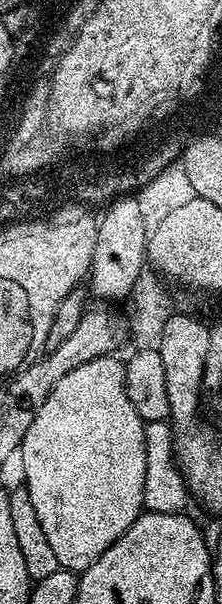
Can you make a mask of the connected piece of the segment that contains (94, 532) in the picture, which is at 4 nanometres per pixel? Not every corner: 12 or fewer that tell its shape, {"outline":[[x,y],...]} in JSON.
{"outline":[[113,355],[55,383],[23,488],[78,575],[143,512],[145,422]]}

